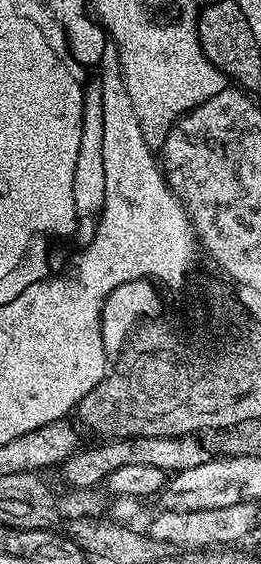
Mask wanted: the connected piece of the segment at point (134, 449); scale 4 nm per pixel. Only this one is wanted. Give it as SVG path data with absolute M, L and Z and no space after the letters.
M195 435L177 437L129 437L100 442L100 447L76 449L61 465L63 479L71 487L95 487L102 484L121 465L157 465L157 469L168 473L194 469L196 465L205 465L209 451Z

